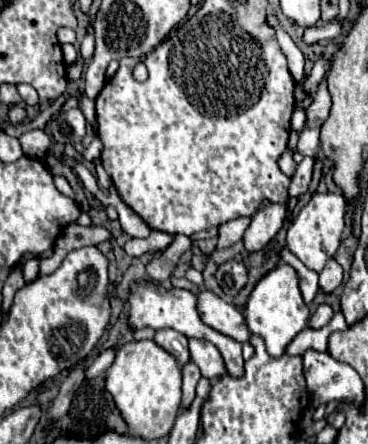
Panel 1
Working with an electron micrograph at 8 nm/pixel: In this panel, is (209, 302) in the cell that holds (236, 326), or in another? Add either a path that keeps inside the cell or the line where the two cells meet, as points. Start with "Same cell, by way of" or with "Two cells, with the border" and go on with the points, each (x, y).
Same cell, by way of (221, 315)

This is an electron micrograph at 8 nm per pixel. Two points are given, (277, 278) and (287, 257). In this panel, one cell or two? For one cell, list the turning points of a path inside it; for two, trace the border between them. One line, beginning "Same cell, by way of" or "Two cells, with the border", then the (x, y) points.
Two cells, with the border (281, 262), (287, 263), (289, 266), (292, 266), (296, 270), (302, 297), (304, 298), (304, 301), (307, 304), (309, 304)

